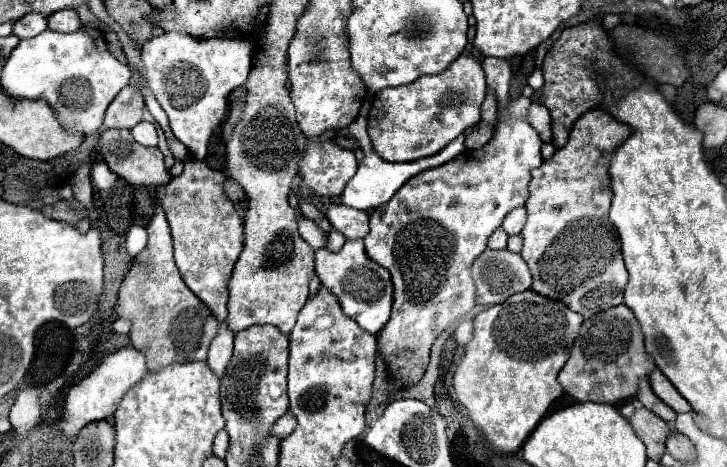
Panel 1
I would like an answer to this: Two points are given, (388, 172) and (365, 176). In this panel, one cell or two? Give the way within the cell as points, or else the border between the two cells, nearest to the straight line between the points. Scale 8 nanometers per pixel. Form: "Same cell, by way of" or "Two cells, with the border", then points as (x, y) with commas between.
Same cell, by way of (376, 176)

